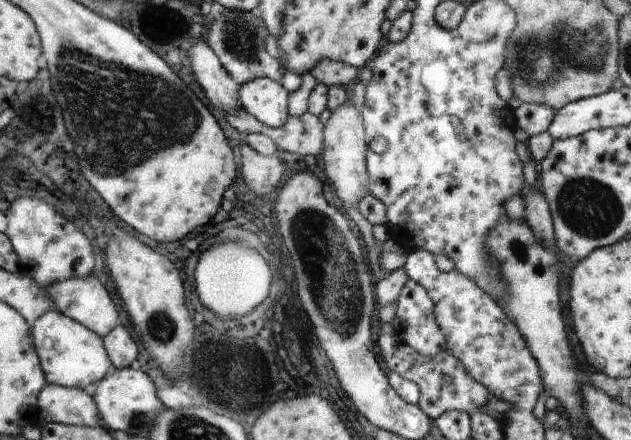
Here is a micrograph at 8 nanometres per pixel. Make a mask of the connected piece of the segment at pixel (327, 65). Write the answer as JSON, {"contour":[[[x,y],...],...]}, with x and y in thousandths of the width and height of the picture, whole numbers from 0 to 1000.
{"contour":[[[515,134],[502,152],[494,155],[490,168],[517,198],[542,195],[552,198],[567,186],[571,159],[552,145]]]}

